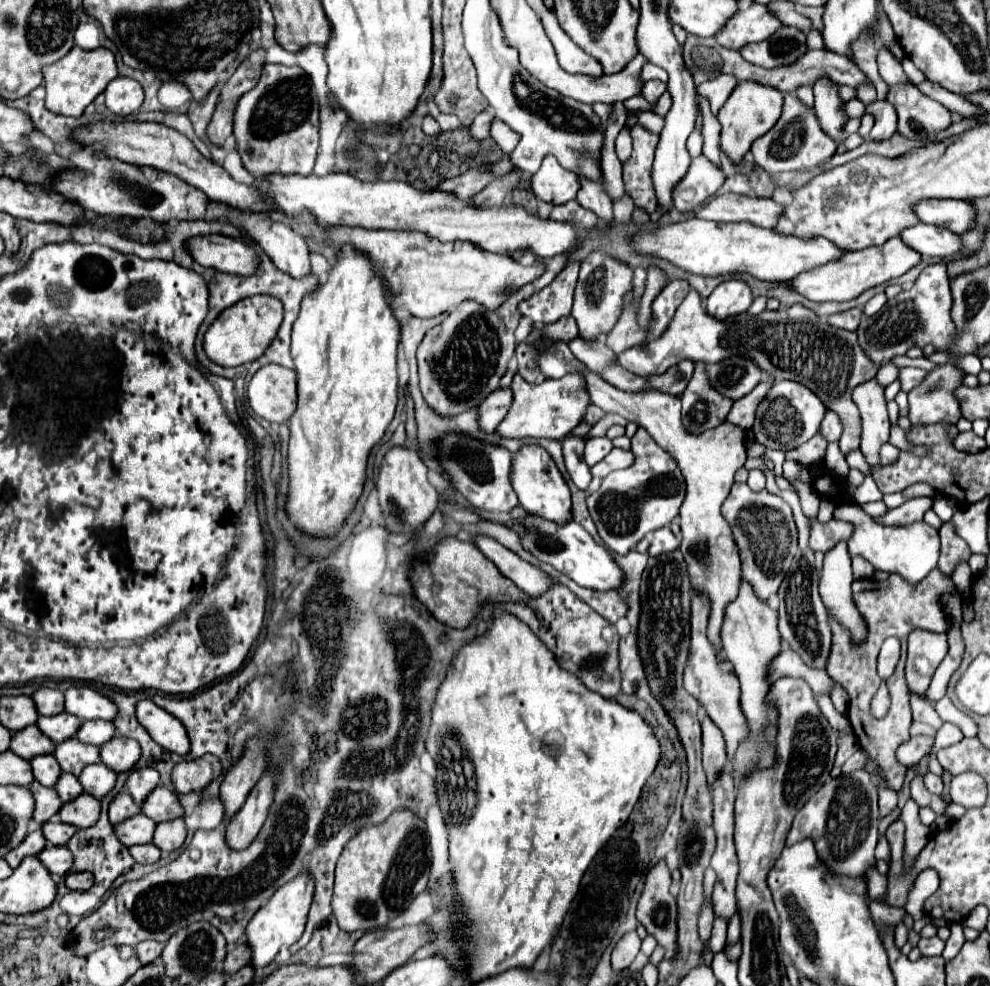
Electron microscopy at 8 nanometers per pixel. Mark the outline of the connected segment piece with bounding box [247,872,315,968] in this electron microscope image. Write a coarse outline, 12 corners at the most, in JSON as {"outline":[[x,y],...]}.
{"outline":[[297,874],[247,926],[255,968],[301,938],[315,892]]}

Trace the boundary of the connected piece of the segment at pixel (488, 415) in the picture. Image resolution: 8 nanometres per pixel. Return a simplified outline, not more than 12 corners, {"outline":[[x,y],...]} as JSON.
{"outline":[[511,386],[493,390],[481,404],[479,426],[493,432],[513,402]]}

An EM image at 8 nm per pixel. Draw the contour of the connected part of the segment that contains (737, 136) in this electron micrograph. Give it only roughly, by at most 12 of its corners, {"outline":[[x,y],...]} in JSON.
{"outline":[[739,82],[717,114],[739,162],[775,126],[783,94]]}

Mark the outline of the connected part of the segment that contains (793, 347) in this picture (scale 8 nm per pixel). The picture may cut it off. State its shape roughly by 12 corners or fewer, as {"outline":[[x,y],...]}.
{"outline":[[691,290],[665,334],[617,354],[647,378],[747,356],[805,384],[859,448],[853,386],[879,368],[857,332],[799,304],[717,320]]}

